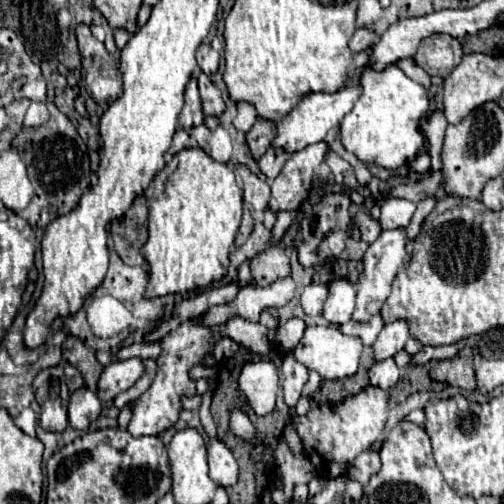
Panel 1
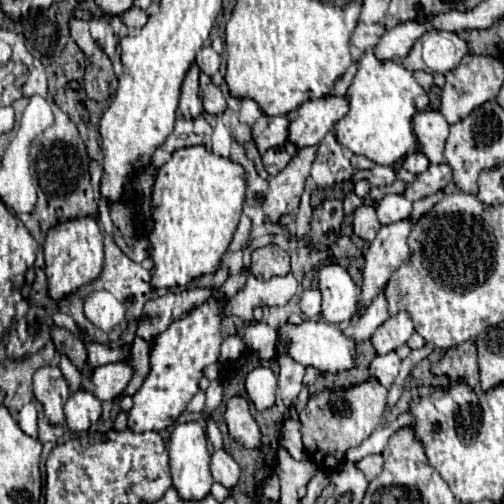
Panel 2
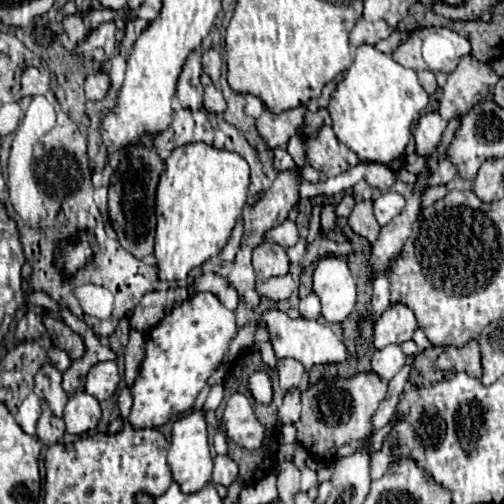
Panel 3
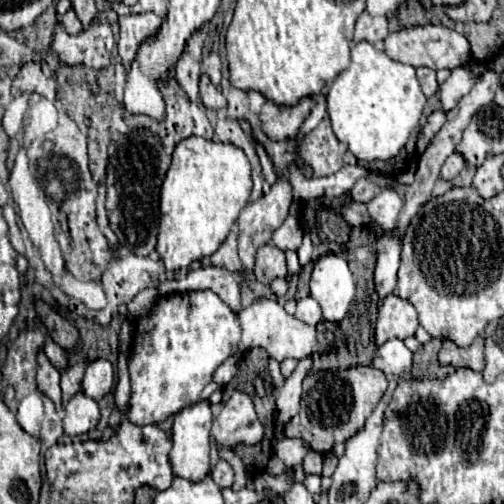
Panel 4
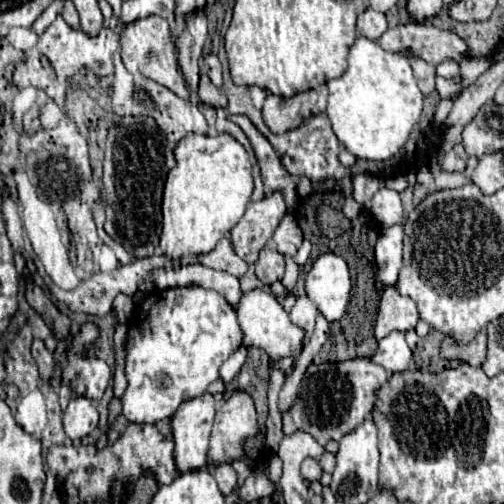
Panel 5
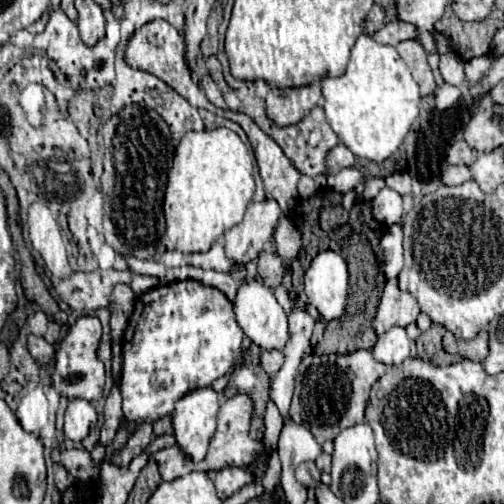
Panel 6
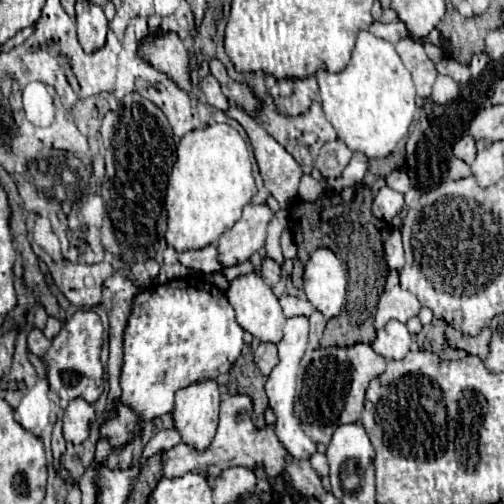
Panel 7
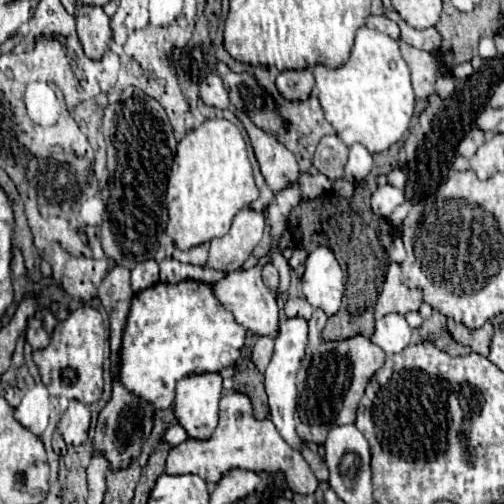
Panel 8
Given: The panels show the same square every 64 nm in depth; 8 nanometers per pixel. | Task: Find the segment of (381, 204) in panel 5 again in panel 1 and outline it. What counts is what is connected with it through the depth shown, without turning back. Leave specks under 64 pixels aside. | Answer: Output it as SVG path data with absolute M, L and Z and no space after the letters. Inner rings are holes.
M390 198L382 204L382 214L380 214L380 224L384 230L392 228L406 228L416 212L416 204L402 200L402 198Z

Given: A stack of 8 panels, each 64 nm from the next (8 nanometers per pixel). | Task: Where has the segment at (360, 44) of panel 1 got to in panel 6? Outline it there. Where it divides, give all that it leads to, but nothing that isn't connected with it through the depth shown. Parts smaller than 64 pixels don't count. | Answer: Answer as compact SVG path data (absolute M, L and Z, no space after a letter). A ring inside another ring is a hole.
M374 6L370 12L368 12L368 16L364 18L364 30L366 30L366 34L370 34L370 36L374 36L380 28L384 28L384 24L386 24L386 14L384 14L384 10L382 8L378 8L378 6Z

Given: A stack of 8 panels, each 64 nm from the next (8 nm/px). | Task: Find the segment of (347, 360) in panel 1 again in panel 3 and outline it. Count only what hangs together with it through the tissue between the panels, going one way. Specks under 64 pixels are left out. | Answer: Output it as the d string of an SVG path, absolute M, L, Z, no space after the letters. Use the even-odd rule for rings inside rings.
M270 310L264 314L264 324L270 330L272 336L272 346L276 352L276 358L294 358L298 362L302 362L302 366L306 370L310 370L312 366L318 364L340 364L348 358L348 350L344 346L342 336L334 334L332 328L328 324L324 324L322 320L292 320L288 318L288 314L280 312L280 310Z

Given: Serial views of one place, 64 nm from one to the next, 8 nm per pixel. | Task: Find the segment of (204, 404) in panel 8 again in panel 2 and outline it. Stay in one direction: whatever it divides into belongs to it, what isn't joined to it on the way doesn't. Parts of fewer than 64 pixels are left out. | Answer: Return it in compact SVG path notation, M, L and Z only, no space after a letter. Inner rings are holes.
M186 422L178 424L170 436L168 442L170 452L170 470L174 488L180 492L182 500L204 500L204 496L210 494L210 488L214 484L210 476L210 454L206 448L206 432L198 422Z

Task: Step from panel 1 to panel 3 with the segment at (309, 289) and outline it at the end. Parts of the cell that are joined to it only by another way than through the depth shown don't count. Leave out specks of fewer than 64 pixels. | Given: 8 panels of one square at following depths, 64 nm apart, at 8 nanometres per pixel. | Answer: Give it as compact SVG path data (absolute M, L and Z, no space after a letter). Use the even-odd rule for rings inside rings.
M314 292L300 300L300 314L302 318L308 318L308 320L320 318L320 298Z

